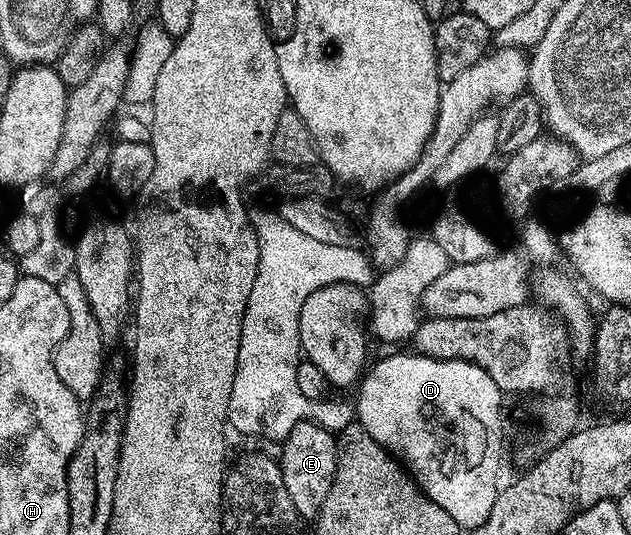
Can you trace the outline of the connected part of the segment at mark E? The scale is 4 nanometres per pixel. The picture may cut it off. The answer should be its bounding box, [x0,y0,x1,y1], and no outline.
[280,420,337,519]

